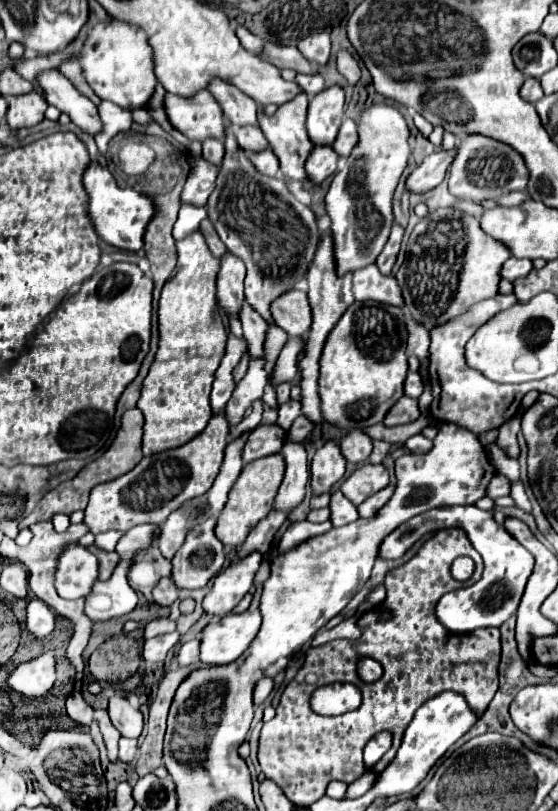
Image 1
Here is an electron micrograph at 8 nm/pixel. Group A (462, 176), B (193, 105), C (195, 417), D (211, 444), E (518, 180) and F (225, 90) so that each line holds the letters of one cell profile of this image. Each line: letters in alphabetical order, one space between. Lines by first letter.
A E
B
C
D
F

